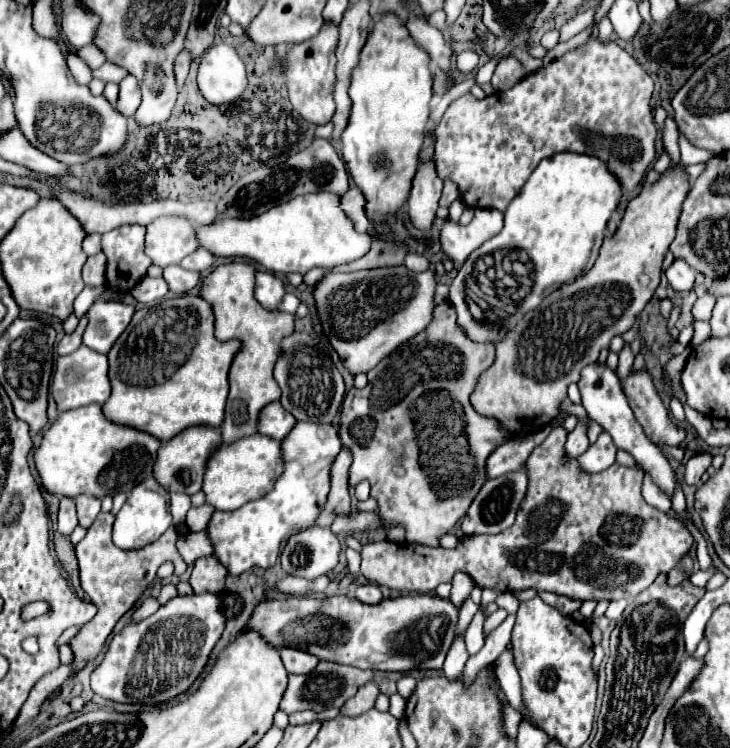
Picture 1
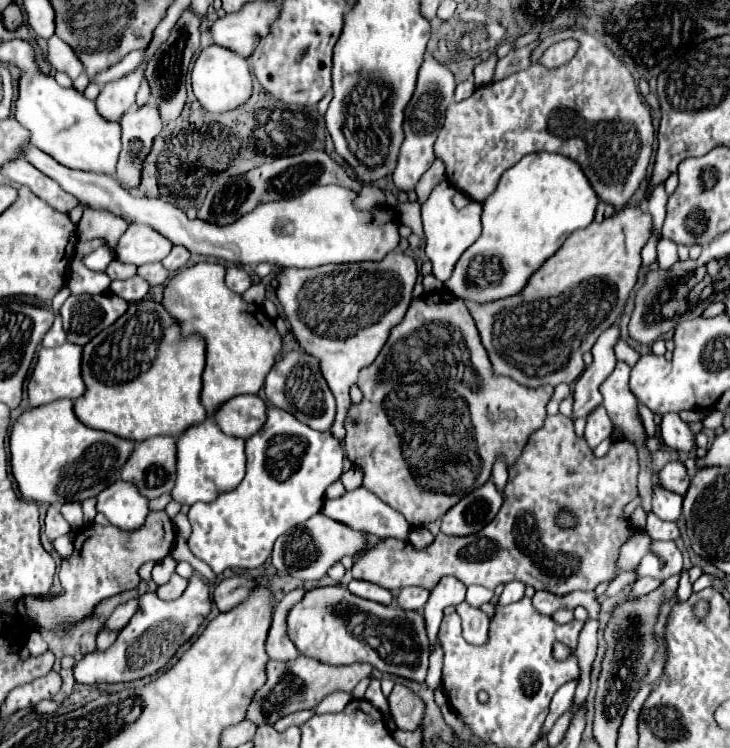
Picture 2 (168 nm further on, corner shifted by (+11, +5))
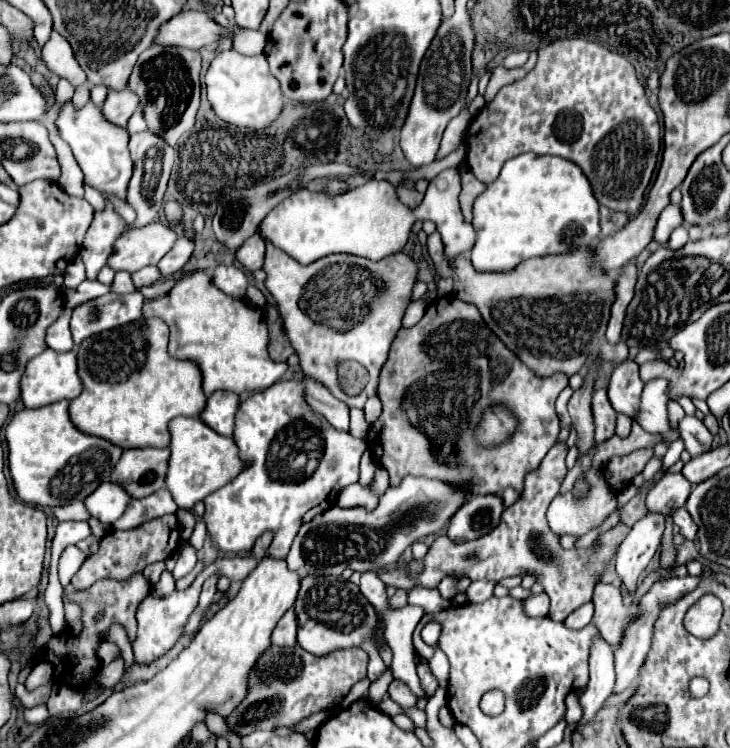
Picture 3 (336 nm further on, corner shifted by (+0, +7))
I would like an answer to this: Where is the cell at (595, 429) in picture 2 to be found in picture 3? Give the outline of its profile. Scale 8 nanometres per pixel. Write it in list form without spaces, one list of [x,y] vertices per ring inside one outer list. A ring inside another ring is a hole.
[[[598,388],[592,394],[592,414],[594,414],[594,424],[596,424],[594,440],[600,444],[600,442],[612,438],[614,428],[616,428],[616,410],[612,410],[612,406],[608,402],[606,388]]]

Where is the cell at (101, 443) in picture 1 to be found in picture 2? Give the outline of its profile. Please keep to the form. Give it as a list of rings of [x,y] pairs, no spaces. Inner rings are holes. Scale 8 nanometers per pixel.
[[[55,400],[51,404],[43,404],[31,408],[19,416],[13,424],[9,436],[9,450],[11,450],[11,468],[17,480],[21,496],[31,502],[41,504],[65,504],[65,502],[83,502],[91,496],[103,492],[109,484],[115,484],[121,478],[121,468],[129,460],[137,442],[125,440],[111,432],[95,430],[85,426],[73,410],[73,400]]]

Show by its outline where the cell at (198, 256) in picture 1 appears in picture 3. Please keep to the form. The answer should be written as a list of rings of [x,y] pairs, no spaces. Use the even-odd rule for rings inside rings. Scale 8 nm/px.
[[[178,238],[176,246],[172,246],[172,250],[156,264],[162,278],[168,278],[168,276],[180,272],[184,268],[184,264],[188,262],[188,258],[192,256],[192,250],[194,250],[194,244],[190,240]]]

